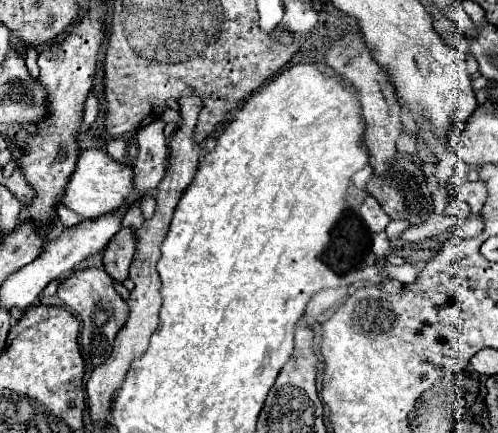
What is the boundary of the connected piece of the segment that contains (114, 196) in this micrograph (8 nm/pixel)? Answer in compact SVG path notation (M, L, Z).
M92 147L92 149L80 151L74 173L68 179L68 185L60 203L76 211L82 219L96 219L110 211L116 211L118 207L124 207L126 197L130 193L132 193L132 169L112 159L110 155L106 155L102 149Z

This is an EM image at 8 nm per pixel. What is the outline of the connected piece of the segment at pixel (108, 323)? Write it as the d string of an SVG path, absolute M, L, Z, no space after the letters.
M86 267L86 269L74 271L66 279L60 279L56 295L72 309L74 315L78 315L78 319L82 319L80 345L84 347L86 355L90 357L90 363L94 367L98 367L110 355L114 337L126 323L126 317L128 317L126 301L112 287L110 275L106 275L104 269L96 269L96 267Z

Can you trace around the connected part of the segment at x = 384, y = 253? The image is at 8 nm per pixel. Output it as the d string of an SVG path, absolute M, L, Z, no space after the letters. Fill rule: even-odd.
M380 231L380 233L374 233L372 235L372 251L376 257L380 257L378 265L382 265L386 261L386 257L392 253L390 249L390 241L386 237L386 231Z

